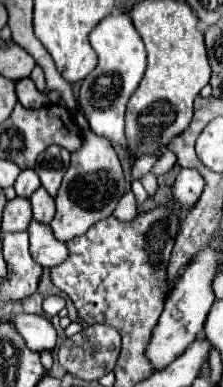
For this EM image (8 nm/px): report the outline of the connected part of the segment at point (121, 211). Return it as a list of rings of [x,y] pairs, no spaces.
[[[128,190],[122,200],[118,202],[116,210],[114,210],[114,216],[120,218],[120,220],[132,220],[134,216],[138,214],[138,204],[136,204],[136,196],[132,190]]]

